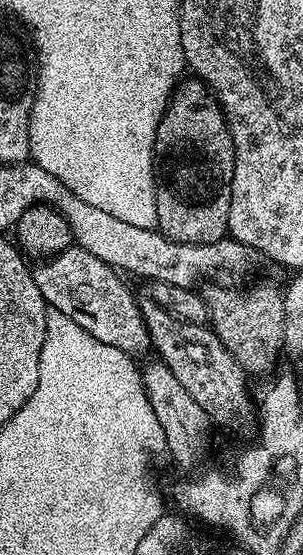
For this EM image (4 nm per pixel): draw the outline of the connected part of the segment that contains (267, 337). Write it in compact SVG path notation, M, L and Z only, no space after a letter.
M207 282L202 285L201 295L207 303L207 319L209 326L221 338L225 350L233 354L233 358L243 367L243 371L248 374L254 372L276 371L275 363L279 360L279 352L285 348L285 333L287 331L287 306L285 303L285 292L282 287L275 284L255 284L252 288L247 286L231 286L226 288L223 282Z

